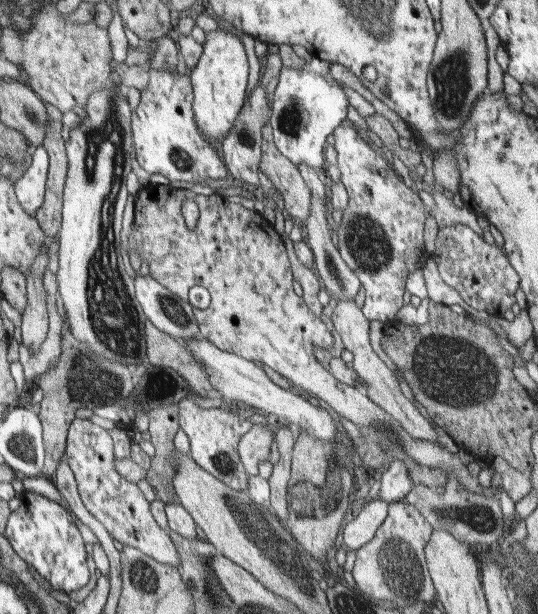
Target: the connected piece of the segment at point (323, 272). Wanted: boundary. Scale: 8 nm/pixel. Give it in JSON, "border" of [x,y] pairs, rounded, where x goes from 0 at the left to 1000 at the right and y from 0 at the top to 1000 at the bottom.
{"border":[[[558,265],[554,277],[580,314],[576,352],[569,370],[572,381],[567,389],[584,415],[584,443],[595,451],[599,471],[608,474],[615,487],[625,489],[626,493],[658,487],[667,477],[673,461],[660,448],[660,443],[638,425],[623,397],[623,389],[615,381],[608,349],[604,349],[604,334],[608,334],[608,321],[612,319],[610,296],[597,296],[586,274],[569,265]]]}

